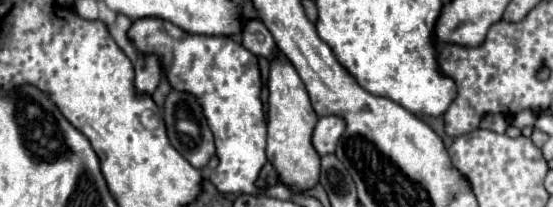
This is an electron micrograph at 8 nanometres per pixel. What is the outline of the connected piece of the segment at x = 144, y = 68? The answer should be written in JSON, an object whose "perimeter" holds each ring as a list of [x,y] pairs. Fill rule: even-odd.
{"perimeter":[[[139,55],[135,63],[135,89],[139,95],[153,95],[161,81],[159,59],[155,55]]]}

